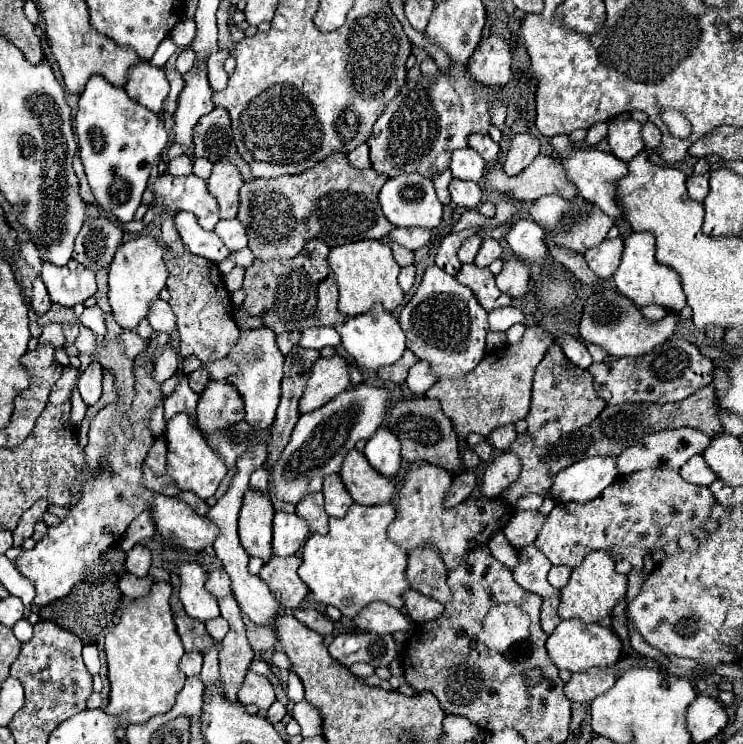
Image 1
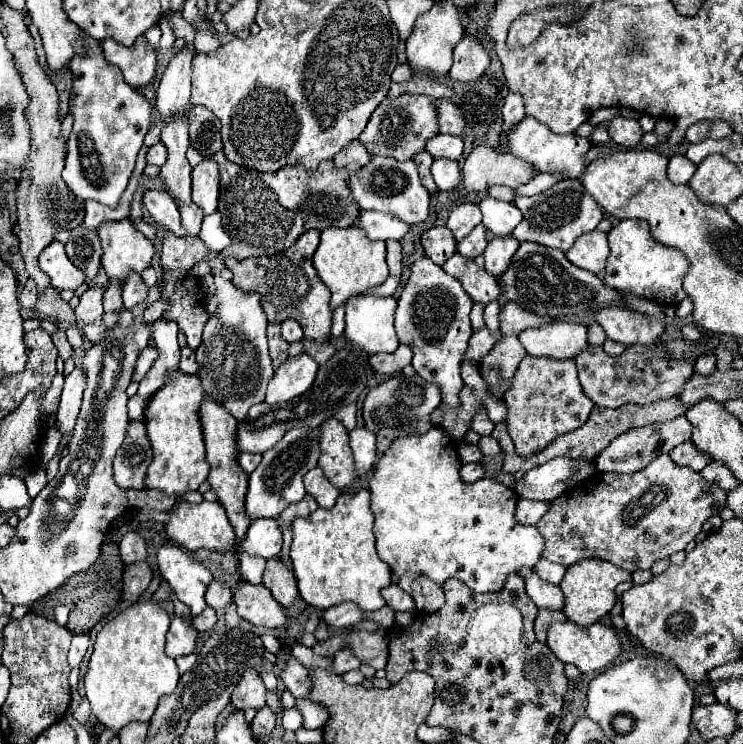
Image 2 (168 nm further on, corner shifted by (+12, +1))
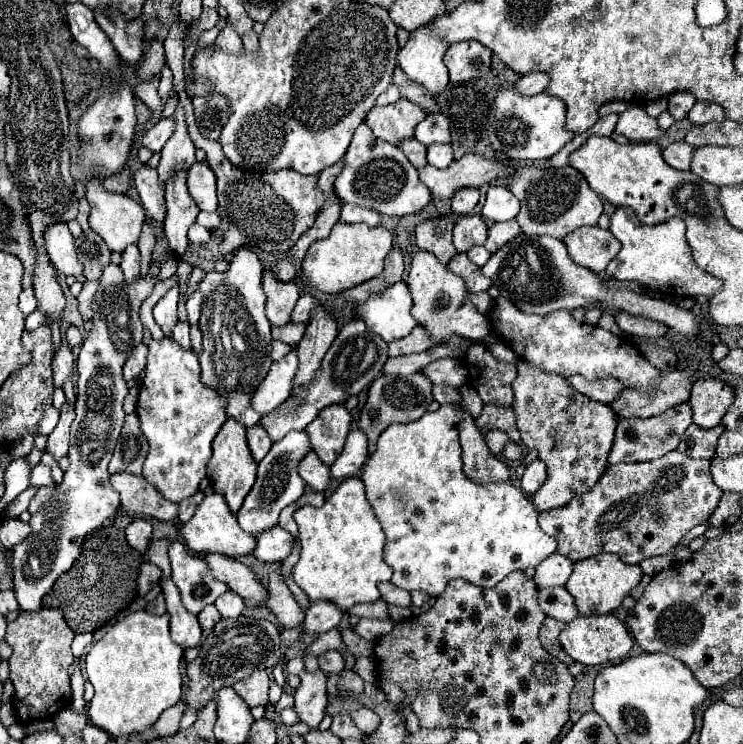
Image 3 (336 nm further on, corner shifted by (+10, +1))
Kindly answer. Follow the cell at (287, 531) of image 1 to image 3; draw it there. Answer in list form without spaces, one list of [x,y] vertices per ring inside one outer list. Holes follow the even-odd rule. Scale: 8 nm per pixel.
[[[274,526],[270,528],[270,532],[262,532],[256,536],[254,556],[260,562],[282,562],[286,556],[290,556],[292,546],[294,536],[288,530]]]

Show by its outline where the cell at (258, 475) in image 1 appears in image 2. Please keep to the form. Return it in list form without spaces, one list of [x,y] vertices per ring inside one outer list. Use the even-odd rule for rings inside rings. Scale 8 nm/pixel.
[[[240,454],[238,456],[238,464],[240,464],[240,468],[246,472],[246,474],[252,474],[254,472],[254,468],[260,464],[260,460],[262,460],[262,456],[260,454]]]

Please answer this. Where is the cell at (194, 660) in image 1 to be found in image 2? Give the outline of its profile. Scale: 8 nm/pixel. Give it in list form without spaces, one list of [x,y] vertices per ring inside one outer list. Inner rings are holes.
[[[174,616],[168,636],[166,636],[166,656],[176,660],[180,656],[192,654],[196,646],[196,636],[198,632],[194,630],[192,624],[186,624],[182,618]]]

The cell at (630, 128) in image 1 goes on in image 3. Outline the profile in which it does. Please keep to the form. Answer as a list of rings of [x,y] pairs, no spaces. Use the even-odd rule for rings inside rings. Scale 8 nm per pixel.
[[[628,106],[628,110],[618,118],[616,134],[622,134],[632,142],[652,142],[662,138],[666,132],[658,126],[656,118],[644,112],[642,106]]]

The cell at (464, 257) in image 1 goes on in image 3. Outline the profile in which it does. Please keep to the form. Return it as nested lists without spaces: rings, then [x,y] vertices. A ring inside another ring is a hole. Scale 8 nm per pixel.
[[[462,188],[452,196],[452,212],[466,216],[478,204],[478,188]]]

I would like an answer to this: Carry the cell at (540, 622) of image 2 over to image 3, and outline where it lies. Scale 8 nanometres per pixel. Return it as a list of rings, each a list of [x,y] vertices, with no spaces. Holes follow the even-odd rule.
[[[546,618],[544,624],[542,624],[542,628],[540,628],[540,642],[542,642],[542,646],[544,646],[550,654],[554,654],[560,662],[564,662],[566,666],[570,666],[574,660],[562,650],[560,642],[558,642],[558,634],[560,634],[562,628],[564,628],[562,622],[558,622],[558,620],[554,620],[554,618]]]

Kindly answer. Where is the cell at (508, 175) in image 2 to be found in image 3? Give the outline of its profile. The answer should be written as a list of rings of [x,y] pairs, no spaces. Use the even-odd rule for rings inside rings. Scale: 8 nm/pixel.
[[[464,154],[460,160],[454,160],[444,170],[434,168],[432,164],[418,168],[420,180],[430,188],[434,198],[454,196],[458,188],[466,186],[480,188],[482,184],[492,182],[496,178],[506,178],[512,172],[514,172],[512,162],[500,162],[478,154]]]

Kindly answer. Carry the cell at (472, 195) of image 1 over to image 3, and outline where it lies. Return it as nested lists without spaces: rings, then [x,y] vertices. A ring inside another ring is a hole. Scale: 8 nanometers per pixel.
[[[430,144],[426,150],[428,150],[426,152],[428,162],[434,164],[436,168],[446,168],[450,166],[450,160],[454,160],[450,144]]]

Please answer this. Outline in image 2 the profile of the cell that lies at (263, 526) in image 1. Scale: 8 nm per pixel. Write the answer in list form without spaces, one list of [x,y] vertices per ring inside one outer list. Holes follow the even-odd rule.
[[[204,398],[200,404],[200,424],[202,424],[202,434],[204,434],[204,446],[206,446],[206,460],[210,464],[210,476],[208,482],[212,490],[218,496],[218,502],[224,506],[228,520],[234,528],[236,542],[242,542],[246,538],[246,532],[250,528],[250,516],[246,516],[244,510],[244,492],[248,488],[248,476],[240,472],[240,466],[236,464],[236,452],[234,452],[234,436],[236,436],[236,418],[218,402],[212,398]]]

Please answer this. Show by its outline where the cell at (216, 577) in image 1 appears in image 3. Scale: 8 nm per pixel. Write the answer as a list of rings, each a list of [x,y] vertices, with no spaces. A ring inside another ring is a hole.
[[[228,590],[216,600],[216,608],[222,614],[222,618],[236,618],[244,610],[244,600],[234,590]]]

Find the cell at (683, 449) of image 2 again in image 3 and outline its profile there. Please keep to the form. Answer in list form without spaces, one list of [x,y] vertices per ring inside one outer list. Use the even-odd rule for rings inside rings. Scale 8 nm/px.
[[[690,424],[690,428],[686,428],[678,450],[688,454],[690,458],[714,458],[716,454],[716,444],[720,434],[724,432],[724,424],[720,428],[700,428],[696,424]]]

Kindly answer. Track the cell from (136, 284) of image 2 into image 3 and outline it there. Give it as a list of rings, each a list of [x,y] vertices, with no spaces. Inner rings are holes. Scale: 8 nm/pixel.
[[[130,244],[124,252],[122,252],[122,262],[120,268],[124,270],[126,282],[134,282],[140,276],[140,252],[136,244]]]

